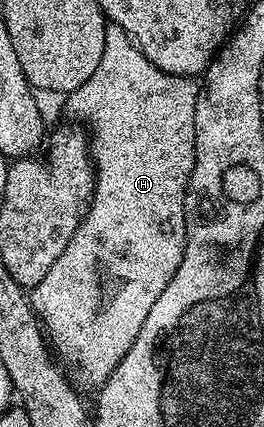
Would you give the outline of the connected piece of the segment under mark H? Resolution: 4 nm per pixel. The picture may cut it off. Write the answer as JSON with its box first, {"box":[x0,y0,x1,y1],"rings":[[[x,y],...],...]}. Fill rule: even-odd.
{"box":[29,23,200,388],"rings":[[[110,23],[105,32],[105,52],[101,52],[101,64],[97,64],[93,76],[89,76],[89,80],[85,80],[85,84],[81,84],[81,88],[66,95],[68,116],[75,121],[75,124],[82,124],[89,135],[91,164],[95,167],[95,191],[91,194],[91,200],[85,207],[85,213],[77,232],[69,240],[65,252],[61,252],[61,256],[57,256],[53,268],[49,268],[49,272],[45,272],[45,280],[30,287],[29,297],[31,306],[35,310],[35,316],[43,327],[43,333],[50,349],[60,359],[63,357],[75,369],[76,379],[74,378],[74,381],[76,383],[84,382],[87,386],[98,388],[107,381],[107,377],[115,370],[115,365],[125,356],[125,352],[129,352],[133,340],[137,340],[137,332],[141,332],[141,324],[145,324],[145,316],[149,316],[153,304],[157,304],[157,296],[161,296],[161,292],[165,292],[165,284],[169,284],[169,280],[173,280],[173,272],[177,272],[177,268],[181,268],[181,260],[185,256],[185,244],[187,243],[185,196],[191,173],[195,167],[195,113],[197,112],[200,89],[200,83],[194,77],[185,74],[170,74],[154,66],[143,55],[142,50],[135,45],[135,41],[119,25]]]}

